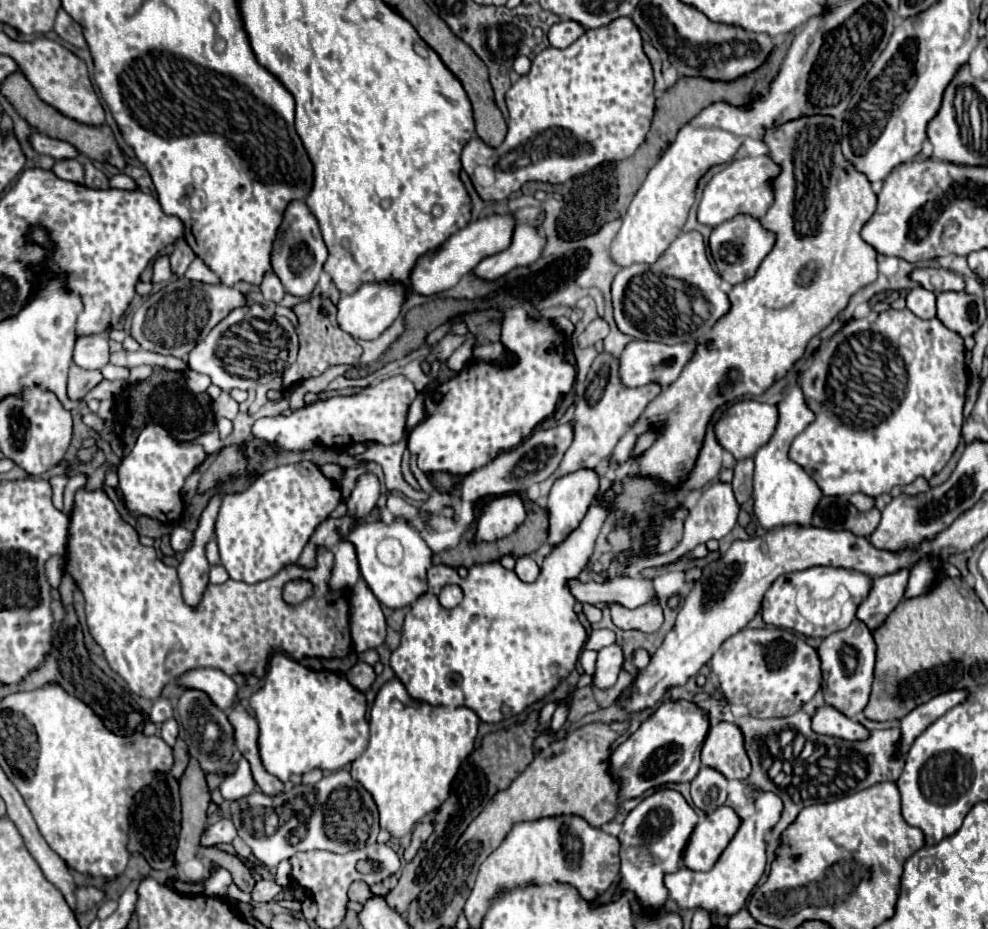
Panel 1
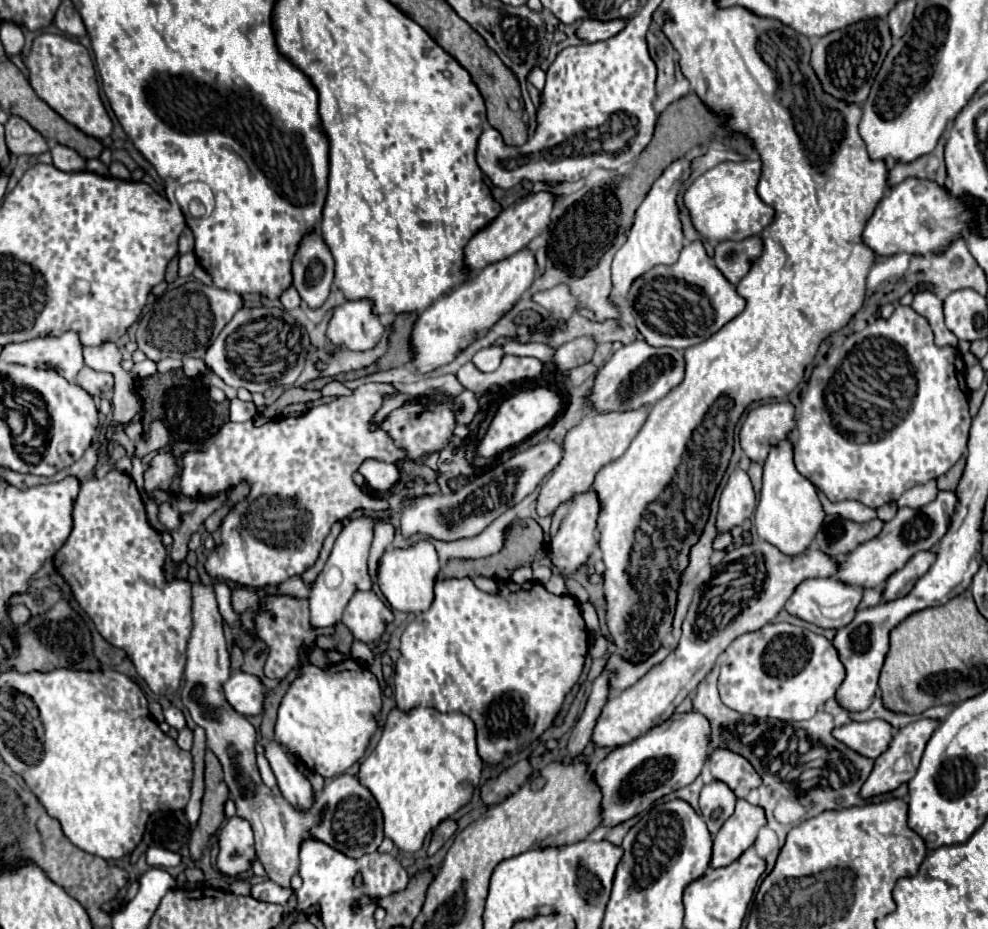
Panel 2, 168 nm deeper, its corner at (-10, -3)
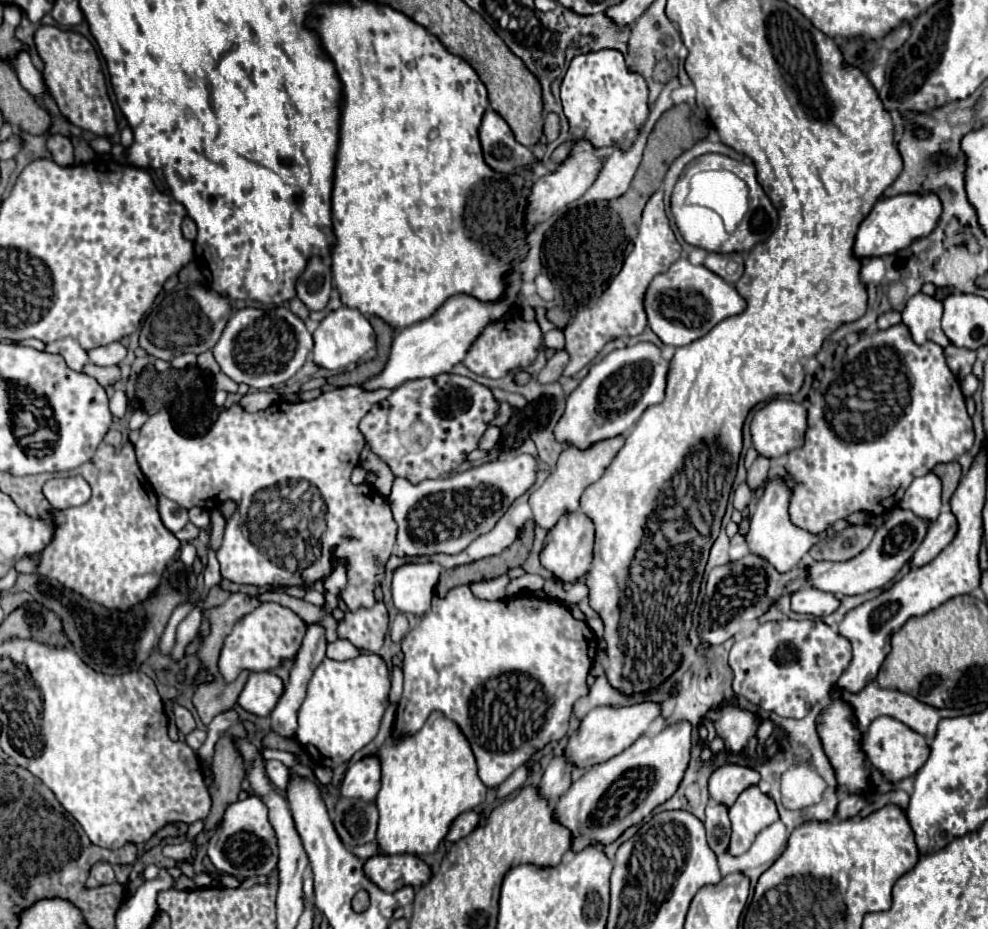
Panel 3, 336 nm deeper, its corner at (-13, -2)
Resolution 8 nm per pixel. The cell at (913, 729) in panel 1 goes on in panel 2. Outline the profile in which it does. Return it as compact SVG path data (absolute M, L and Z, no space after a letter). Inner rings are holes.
M921 718L901 730L895 732L893 740L891 740L891 746L887 752L883 752L877 760L875 760L875 766L873 766L873 772L869 774L869 778L865 780L863 788L859 790L859 796L863 796L865 800L873 798L873 796L879 796L879 794L887 794L887 792L893 792L897 790L901 784L909 782L915 772L917 772L917 766L919 766L919 760L923 756L923 750L925 750L925 744L927 740L931 738L933 730L937 728L937 720L931 720L931 718Z

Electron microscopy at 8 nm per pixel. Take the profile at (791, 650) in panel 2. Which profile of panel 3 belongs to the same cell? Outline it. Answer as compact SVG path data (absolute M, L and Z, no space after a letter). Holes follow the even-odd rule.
M772 621L762 623L752 635L736 639L728 665L734 673L732 691L752 705L780 717L802 719L824 697L830 697L840 675L852 659L850 643L822 621Z

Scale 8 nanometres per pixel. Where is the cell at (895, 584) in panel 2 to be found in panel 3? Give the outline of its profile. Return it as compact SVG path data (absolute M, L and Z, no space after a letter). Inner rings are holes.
M940 513L940 517L930 525L930 531L926 535L926 539L922 541L922 545L918 547L918 551L912 555L910 559L910 567L924 567L928 565L956 535L956 519L954 515L948 513Z

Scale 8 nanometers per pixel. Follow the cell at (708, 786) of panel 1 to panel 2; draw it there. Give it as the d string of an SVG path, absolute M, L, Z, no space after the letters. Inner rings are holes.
M711 782L703 786L699 806L703 812L703 820L711 834L717 834L719 828L725 824L725 820L733 814L735 808L735 796L723 782Z

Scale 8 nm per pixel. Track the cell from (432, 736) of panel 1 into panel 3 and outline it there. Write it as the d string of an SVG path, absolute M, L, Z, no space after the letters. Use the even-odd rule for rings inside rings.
M432 711L424 727L414 735L400 737L398 741L394 737L388 737L374 757L380 761L380 769L382 769L382 779L380 779L382 787L376 795L376 805L380 811L376 841L380 849L388 855L434 853L440 841L446 837L450 823L460 813L474 809L486 797L486 785L478 777L476 759L474 759L468 739L460 731L460 727L440 711Z

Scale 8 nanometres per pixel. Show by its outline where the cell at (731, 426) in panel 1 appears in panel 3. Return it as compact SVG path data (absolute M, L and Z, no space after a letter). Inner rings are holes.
M772 399L770 403L766 403L762 409L758 409L752 417L750 423L750 433L752 433L752 445L758 451L758 455L768 457L768 459L776 459L786 455L788 451L792 451L794 447L802 445L804 439L804 431L806 431L806 409L800 403L794 401L786 401L786 399Z

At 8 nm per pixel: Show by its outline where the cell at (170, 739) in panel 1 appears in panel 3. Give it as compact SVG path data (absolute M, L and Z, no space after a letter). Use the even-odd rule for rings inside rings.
M194 729L192 733L188 733L188 735L186 735L186 745L190 745L194 751L198 751L198 749L200 749L200 745L204 743L204 739L206 739L206 731Z

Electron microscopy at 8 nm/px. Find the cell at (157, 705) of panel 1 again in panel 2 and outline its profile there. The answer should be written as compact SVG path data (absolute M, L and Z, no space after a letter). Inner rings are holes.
M171 706L171 708L165 710L165 720L167 720L167 724L169 724L171 728L177 728L177 730L181 730L181 728L185 726L185 716L183 716L183 712L181 712L179 708L175 708L175 706Z

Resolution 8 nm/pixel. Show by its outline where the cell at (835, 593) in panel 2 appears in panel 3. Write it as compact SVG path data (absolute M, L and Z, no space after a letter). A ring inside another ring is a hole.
M812 585L802 587L792 595L792 611L814 617L826 617L840 607L840 599L834 593L820 591Z

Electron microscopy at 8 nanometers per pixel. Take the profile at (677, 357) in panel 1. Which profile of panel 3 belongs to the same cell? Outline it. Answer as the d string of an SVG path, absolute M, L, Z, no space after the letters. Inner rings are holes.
M654 343L614 349L600 363L592 365L590 373L570 393L566 411L554 429L556 439L584 449L596 441L628 433L650 405L662 403L668 371L670 361L662 359L662 351Z

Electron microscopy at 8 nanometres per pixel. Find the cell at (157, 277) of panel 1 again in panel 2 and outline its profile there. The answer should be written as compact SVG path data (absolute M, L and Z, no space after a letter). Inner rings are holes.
M193 252L179 256L179 276L191 276L195 266L197 266L197 258Z

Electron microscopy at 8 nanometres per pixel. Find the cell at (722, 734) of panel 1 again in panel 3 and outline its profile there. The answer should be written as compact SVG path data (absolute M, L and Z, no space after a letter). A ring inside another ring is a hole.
M726 763L710 775L710 797L716 803L726 803L726 807L732 807L738 795L744 789L758 785L758 781L760 775L754 769L736 763Z

